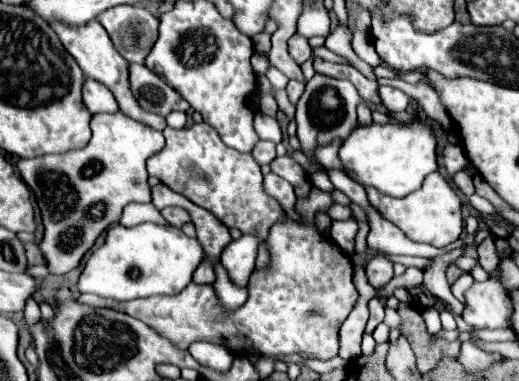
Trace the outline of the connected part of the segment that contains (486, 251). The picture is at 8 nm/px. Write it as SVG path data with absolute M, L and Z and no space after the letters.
M488 236L488 238L484 238L478 246L476 246L476 252L478 252L478 260L480 260L480 266L488 272L488 274L492 274L492 272L496 272L496 268L498 268L498 262L500 262L500 258L498 258L498 254L496 254L496 248L494 248L494 240Z

